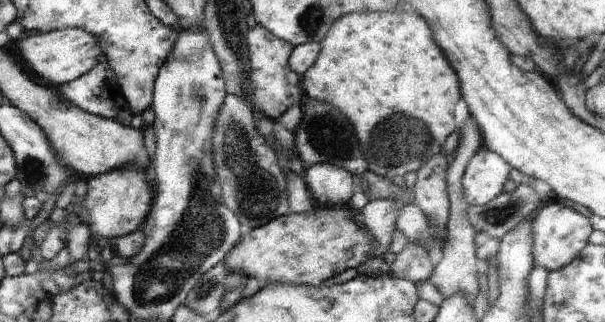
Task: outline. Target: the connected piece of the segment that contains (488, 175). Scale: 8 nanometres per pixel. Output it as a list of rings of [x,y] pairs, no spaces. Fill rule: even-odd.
[[[481,148],[467,163],[462,185],[465,202],[469,205],[484,206],[499,196],[509,178],[512,167],[499,154]]]

